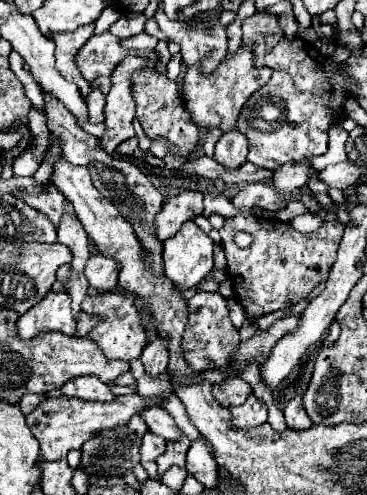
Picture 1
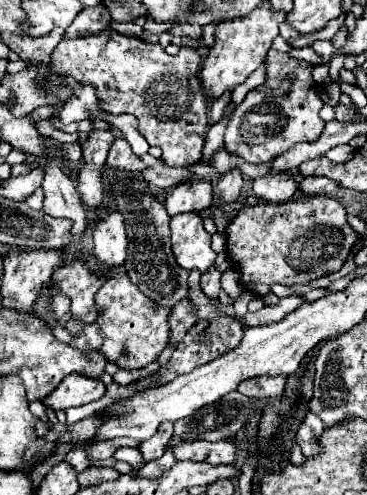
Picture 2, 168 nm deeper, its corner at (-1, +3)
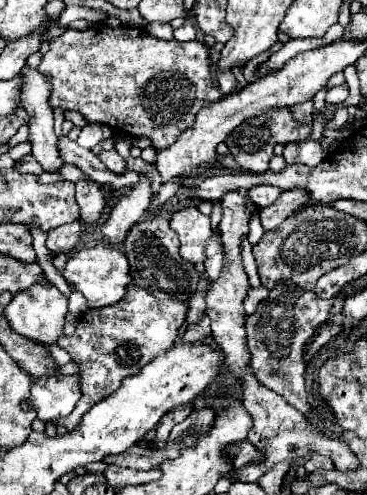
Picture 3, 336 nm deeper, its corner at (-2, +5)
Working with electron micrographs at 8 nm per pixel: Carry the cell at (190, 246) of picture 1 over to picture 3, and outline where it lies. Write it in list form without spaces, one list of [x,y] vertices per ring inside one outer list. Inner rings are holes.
[[[195,207],[181,209],[171,217],[171,229],[179,235],[179,255],[191,263],[205,261],[205,245],[211,237],[209,217]]]

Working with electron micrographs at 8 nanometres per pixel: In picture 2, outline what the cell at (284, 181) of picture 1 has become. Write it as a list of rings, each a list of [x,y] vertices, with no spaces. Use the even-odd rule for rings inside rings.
[[[270,173],[266,177],[260,177],[252,183],[252,191],[258,199],[268,203],[284,203],[294,199],[298,183],[294,177],[288,177],[286,173]]]

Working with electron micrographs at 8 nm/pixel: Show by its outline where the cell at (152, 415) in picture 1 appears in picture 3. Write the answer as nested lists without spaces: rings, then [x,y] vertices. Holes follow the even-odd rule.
[[[241,441],[237,443],[237,455],[233,459],[233,469],[241,469],[243,465],[247,463],[255,463],[255,461],[261,461],[261,455],[257,453],[257,449],[249,443],[249,441]]]

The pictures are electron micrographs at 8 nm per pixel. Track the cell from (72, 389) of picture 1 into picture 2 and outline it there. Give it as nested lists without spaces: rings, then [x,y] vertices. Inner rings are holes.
[[[72,373],[58,385],[58,389],[54,389],[48,397],[44,397],[42,405],[50,411],[64,411],[68,407],[86,405],[94,399],[100,399],[104,393],[106,387],[98,379]]]

